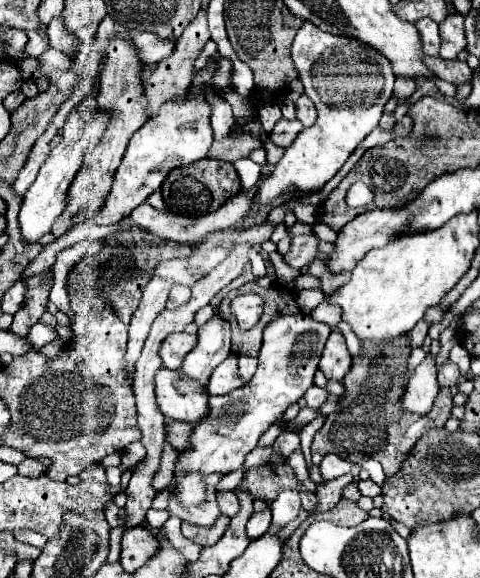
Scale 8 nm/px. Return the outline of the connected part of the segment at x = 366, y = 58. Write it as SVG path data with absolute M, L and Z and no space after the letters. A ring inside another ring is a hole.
M305 22L293 40L291 56L305 94L317 108L317 120L311 128L297 134L295 142L277 162L273 176L261 180L253 210L269 204L289 186L297 186L299 190L317 190L327 184L347 162L357 144L379 126L385 104L393 94L395 74L389 60L379 50L373 50L355 38L331 36L315 24Z

